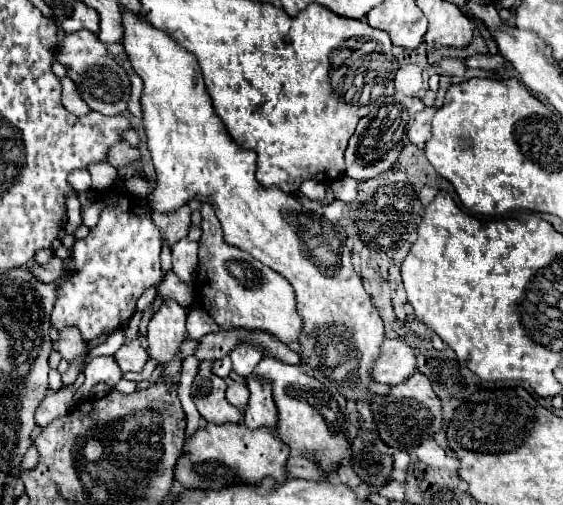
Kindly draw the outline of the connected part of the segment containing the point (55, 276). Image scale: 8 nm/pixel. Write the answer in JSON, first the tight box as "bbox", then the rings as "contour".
{"bbox":[31,257,67,283],"contour":[[[53,257],[47,265],[33,263],[31,271],[37,275],[37,279],[41,279],[45,283],[49,283],[49,281],[59,281],[61,283],[61,279],[67,279],[67,263],[59,257]]]}

